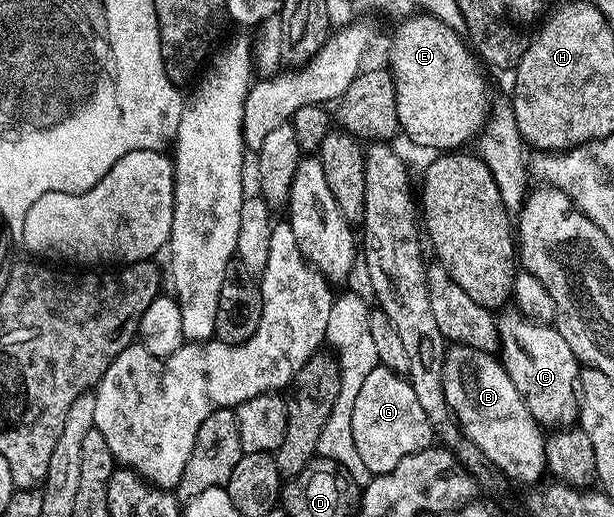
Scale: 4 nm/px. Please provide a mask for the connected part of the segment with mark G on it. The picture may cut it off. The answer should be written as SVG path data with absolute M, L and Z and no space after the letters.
M382 366L369 370L357 399L353 401L353 442L372 474L393 470L401 458L432 447L436 436L430 416L417 402L406 375Z

